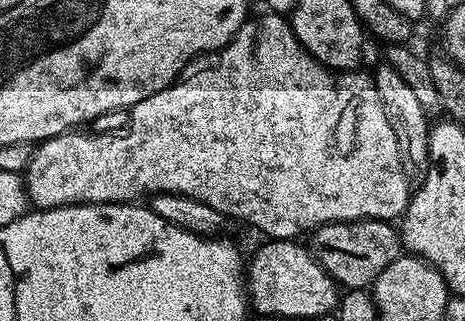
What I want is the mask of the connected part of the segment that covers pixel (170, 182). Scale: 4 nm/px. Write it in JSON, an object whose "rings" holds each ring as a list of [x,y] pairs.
{"rings":[[[255,17],[248,18],[227,46],[218,52],[217,58],[219,60],[212,67],[207,67],[196,75],[188,74],[161,93],[153,93],[153,97],[145,97],[145,101],[130,108],[131,120],[127,123],[127,131],[119,131],[116,135],[111,131],[105,132],[104,135],[64,133],[42,140],[32,150],[31,160],[25,172],[28,200],[36,208],[46,209],[74,207],[77,203],[129,203],[142,200],[142,195],[150,197],[158,191],[164,191],[205,201],[205,205],[217,209],[217,213],[226,215],[228,220],[240,219],[241,222],[256,227],[268,240],[298,240],[327,223],[351,223],[355,219],[395,221],[407,210],[407,202],[413,194],[413,185],[411,187],[410,181],[407,180],[409,172],[403,165],[401,149],[397,145],[397,133],[393,133],[389,117],[385,117],[385,105],[377,93],[374,78],[368,72],[366,75],[363,69],[356,69],[336,73],[320,64],[302,47],[290,22],[262,23]]]}

